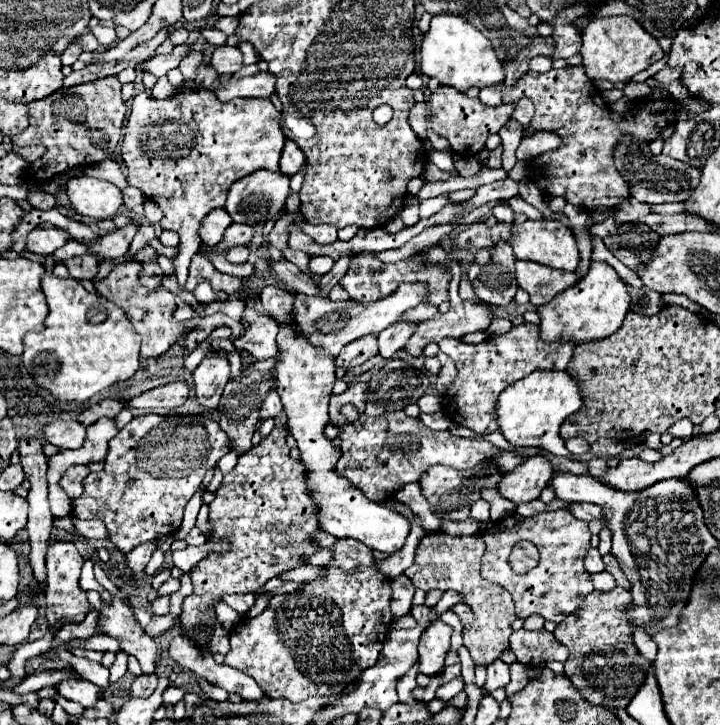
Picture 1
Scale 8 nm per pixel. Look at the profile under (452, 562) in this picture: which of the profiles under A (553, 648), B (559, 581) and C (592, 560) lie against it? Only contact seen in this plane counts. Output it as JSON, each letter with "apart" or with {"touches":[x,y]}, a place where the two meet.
{"A":{"touches":[509,639]},"B":{"touches":[493,581]},"C":"apart"}

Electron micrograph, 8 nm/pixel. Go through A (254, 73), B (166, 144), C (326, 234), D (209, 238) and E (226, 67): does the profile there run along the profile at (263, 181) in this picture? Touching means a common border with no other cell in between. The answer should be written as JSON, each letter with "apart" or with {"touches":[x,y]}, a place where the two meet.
{"A":"apart","B":{"touches":[245,176]},"C":"apart","D":{"touches":[227,214]},"E":"apart"}

